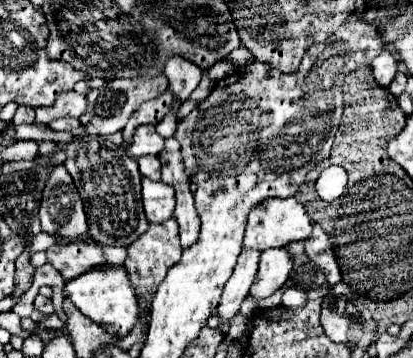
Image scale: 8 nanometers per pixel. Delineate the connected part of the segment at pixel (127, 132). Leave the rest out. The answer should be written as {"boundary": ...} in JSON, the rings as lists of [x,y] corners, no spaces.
{"boundary":[[[165,91],[155,101],[147,101],[145,105],[141,105],[141,109],[137,113],[133,113],[133,117],[129,119],[129,123],[123,129],[123,147],[131,145],[131,139],[133,139],[133,133],[137,127],[157,125],[165,117],[165,113],[171,109],[171,103],[173,103],[173,97],[169,97],[169,91]]]}

